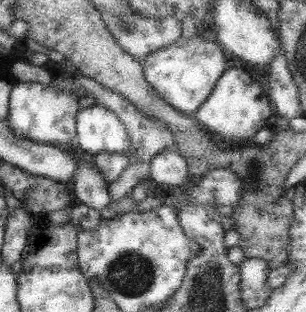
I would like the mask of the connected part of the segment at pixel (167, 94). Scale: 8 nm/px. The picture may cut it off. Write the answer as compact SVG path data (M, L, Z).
M196 33L188 39L180 37L172 45L166 45L156 53L148 53L148 57L144 57L140 63L142 63L144 81L154 89L154 93L166 105L186 115L196 113L196 109L200 109L200 105L214 89L220 75L226 73L226 65L224 65L226 57L222 47L218 47L212 37L202 33Z

